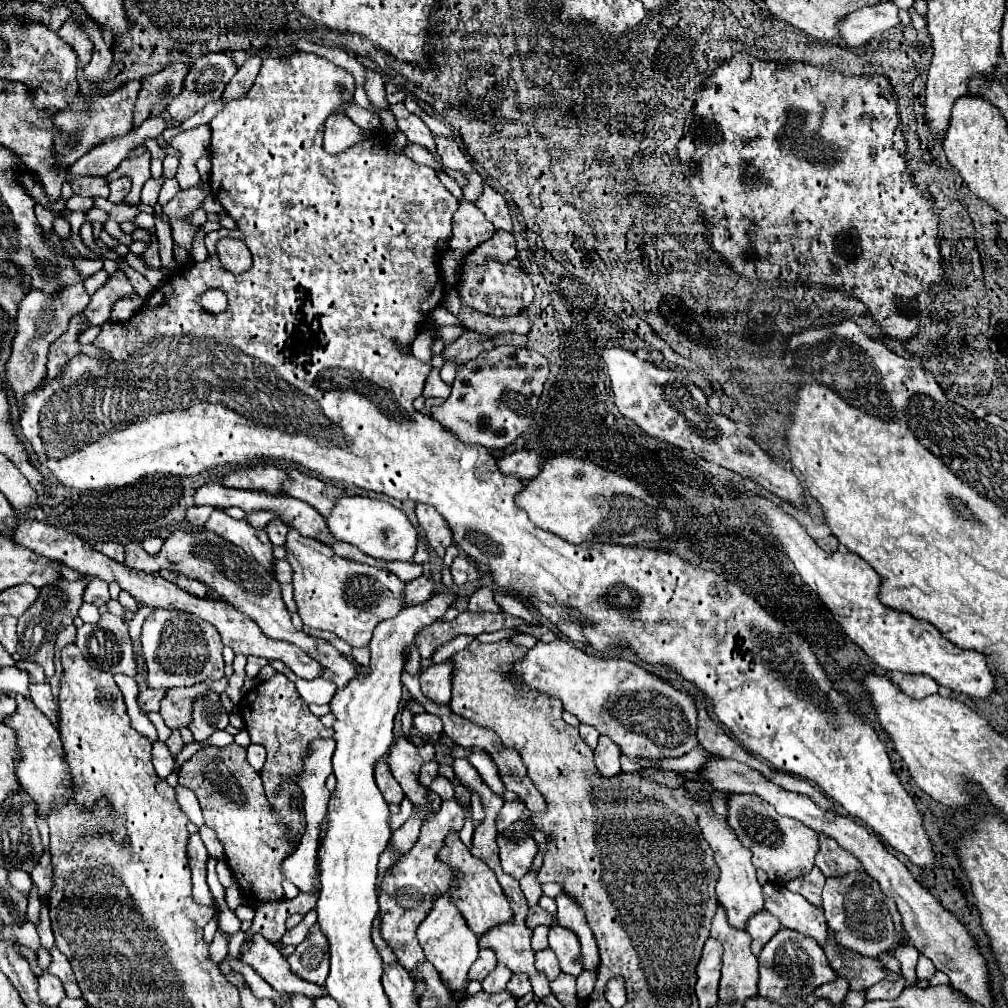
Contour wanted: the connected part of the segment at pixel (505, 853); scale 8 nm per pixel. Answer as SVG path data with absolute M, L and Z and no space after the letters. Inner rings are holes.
M516 821L504 833L498 835L498 847L502 869L514 879L520 879L522 875L528 873L532 859L538 851L534 839L528 833L526 823L522 821Z

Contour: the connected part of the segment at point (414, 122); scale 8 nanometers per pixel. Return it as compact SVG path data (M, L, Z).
M404 103L392 105L391 110L395 115L398 130L408 137L408 141L420 143L420 145L424 145L426 149L430 149L430 151L436 155L436 145L434 145L432 133L430 133L430 129L422 123L422 119L416 117L416 115L412 115L412 113L404 107Z

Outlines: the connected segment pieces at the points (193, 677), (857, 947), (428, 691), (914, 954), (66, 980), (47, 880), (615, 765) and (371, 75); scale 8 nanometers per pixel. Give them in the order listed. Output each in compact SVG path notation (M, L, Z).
M156 609L142 627L142 647L146 659L148 689L172 689L188 687L206 679L224 677L222 641L218 631L208 621L202 621L190 613L178 613L170 609Z
M864 871L846 873L842 877L828 877L824 885L824 913L828 927L836 931L836 939L846 949L858 951L868 957L878 957L884 951L900 945L898 931L886 909L886 897L876 879L870 879Z
M444 661L440 665L432 665L428 669L420 671L420 687L422 693L438 703L438 705L448 705L450 703L450 679L452 679L452 663Z
M902 945L902 947L894 949L894 957L902 963L902 973L904 973L904 977L906 977L906 985L916 983L914 967L916 967L916 963L918 963L918 955L920 955L920 953L918 953L916 947L912 947L912 945Z
M56 947L50 951L50 955L52 955L52 965L50 965L48 973L56 975L56 977L62 981L68 997L80 999L80 997L82 997L82 991L78 989L78 981L76 981L76 977L74 977L74 971L70 969L70 961L66 961L66 957L64 957Z
M44 851L38 861L38 865L32 869L30 879L34 883L34 887L38 889L40 901L48 901L50 897L50 889L54 887L54 869L52 869L51 855L49 851Z
M600 735L598 747L594 749L594 761L602 777L614 777L620 773L620 749L606 735Z
M366 69L366 81L364 81L364 91L368 95L368 99L376 105L376 107L386 107L386 97L384 97L384 81L376 71Z

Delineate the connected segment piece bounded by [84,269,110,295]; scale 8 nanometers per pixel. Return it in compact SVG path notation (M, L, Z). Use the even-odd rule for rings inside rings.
M104 269L102 271L98 271L98 273L94 273L94 275L90 275L90 277L86 277L86 281L84 281L84 287L86 287L86 291L88 291L88 295L94 295L106 281L110 279L110 273L106 273Z

